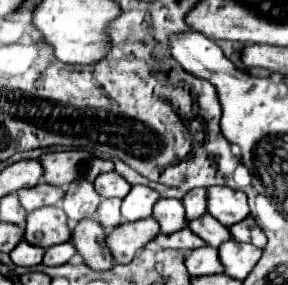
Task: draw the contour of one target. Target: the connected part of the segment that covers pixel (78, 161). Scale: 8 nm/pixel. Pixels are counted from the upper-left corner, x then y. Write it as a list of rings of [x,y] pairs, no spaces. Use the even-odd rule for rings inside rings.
[[[62,151],[62,153],[44,153],[40,157],[44,175],[42,181],[50,185],[68,185],[76,179],[94,181],[96,175],[112,171],[114,163],[110,159],[100,159],[88,151]]]

